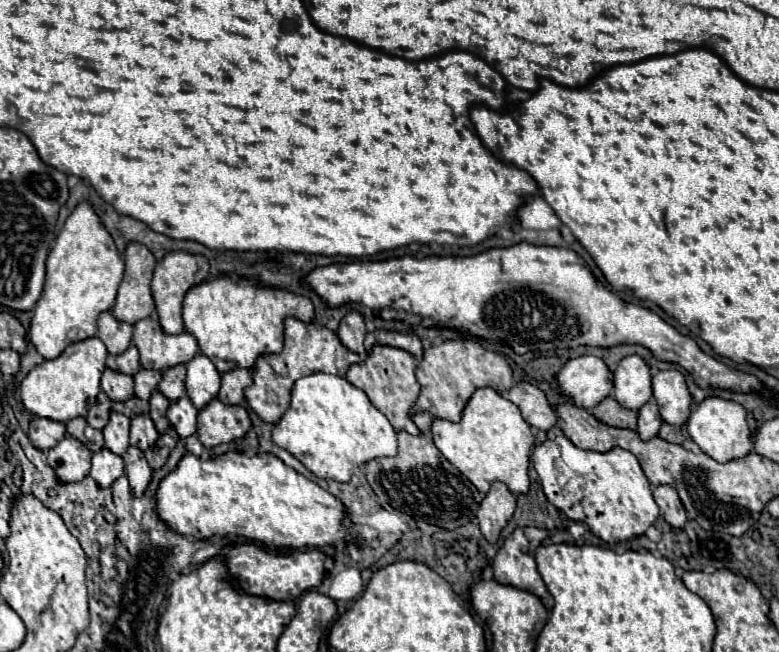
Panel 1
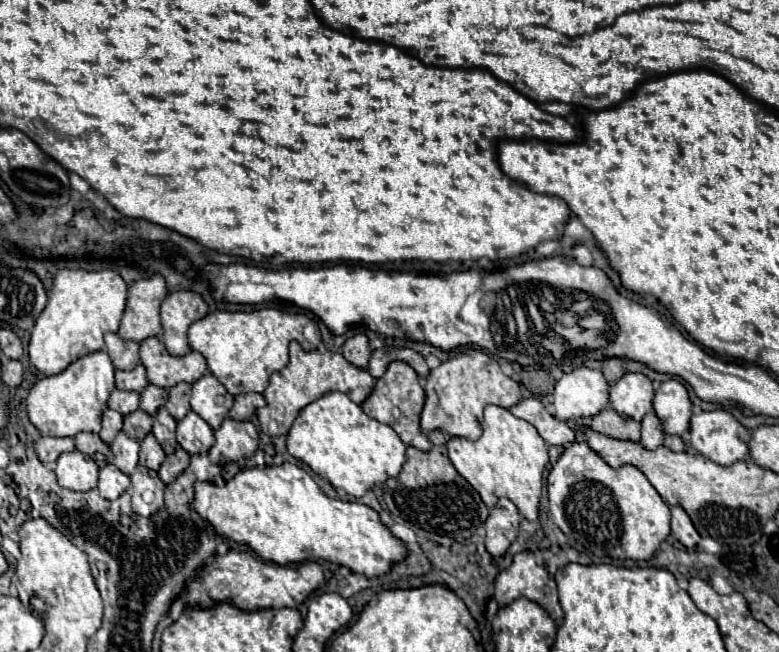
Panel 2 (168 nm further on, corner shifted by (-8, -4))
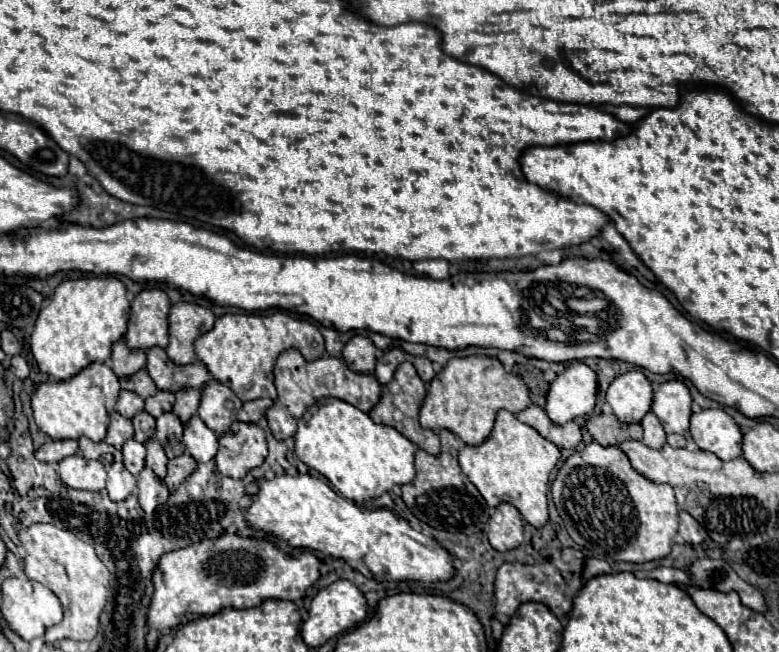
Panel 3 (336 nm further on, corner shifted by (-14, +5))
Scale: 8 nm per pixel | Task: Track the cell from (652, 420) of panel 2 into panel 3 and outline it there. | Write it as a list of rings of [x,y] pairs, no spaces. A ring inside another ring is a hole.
[[[647,413],[641,421],[641,427],[643,427],[643,443],[651,449],[661,449],[665,445],[665,431],[663,431],[663,425],[659,423],[659,419],[655,417],[655,413]]]

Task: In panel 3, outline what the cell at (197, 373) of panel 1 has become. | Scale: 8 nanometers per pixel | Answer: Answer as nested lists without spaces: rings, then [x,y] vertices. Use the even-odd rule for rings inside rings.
[[[211,379],[203,389],[201,389],[201,405],[199,405],[199,417],[203,419],[203,423],[221,435],[229,433],[231,421],[235,419],[237,411],[241,409],[241,401],[239,397],[235,397],[235,393],[231,389],[227,389],[227,385]]]

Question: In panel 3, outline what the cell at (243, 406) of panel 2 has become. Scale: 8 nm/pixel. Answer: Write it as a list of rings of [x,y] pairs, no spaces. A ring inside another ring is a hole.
[[[255,399],[255,401],[249,401],[241,407],[241,411],[237,413],[237,421],[243,421],[243,423],[257,423],[265,411],[273,405],[271,399]]]

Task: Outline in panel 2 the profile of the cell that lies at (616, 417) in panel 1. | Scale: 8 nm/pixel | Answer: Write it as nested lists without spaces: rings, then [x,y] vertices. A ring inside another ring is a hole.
[[[613,408],[599,412],[597,416],[593,416],[589,420],[589,426],[601,434],[607,434],[611,438],[619,438],[619,440],[633,440],[637,442],[641,436],[641,424],[631,420],[631,418],[623,418],[621,414],[617,414]]]

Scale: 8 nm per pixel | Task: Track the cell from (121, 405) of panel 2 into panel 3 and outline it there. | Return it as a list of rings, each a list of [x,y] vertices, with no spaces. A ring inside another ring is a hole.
[[[121,391],[115,409],[117,409],[123,417],[133,419],[137,413],[143,411],[143,399],[141,399],[137,393],[133,393],[133,391]]]

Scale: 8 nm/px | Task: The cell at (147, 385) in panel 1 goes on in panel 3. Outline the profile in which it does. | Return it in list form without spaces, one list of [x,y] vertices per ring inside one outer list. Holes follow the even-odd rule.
[[[159,391],[157,395],[145,399],[145,411],[157,419],[159,415],[171,411],[173,409],[173,403],[175,403],[175,395],[173,393]]]

